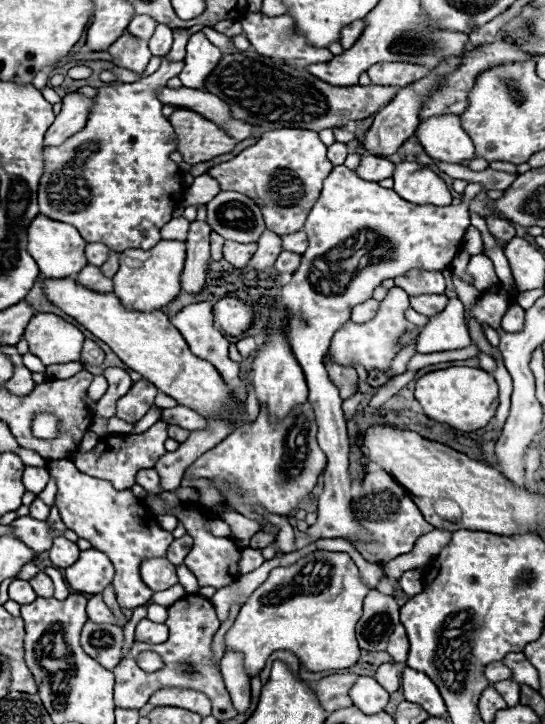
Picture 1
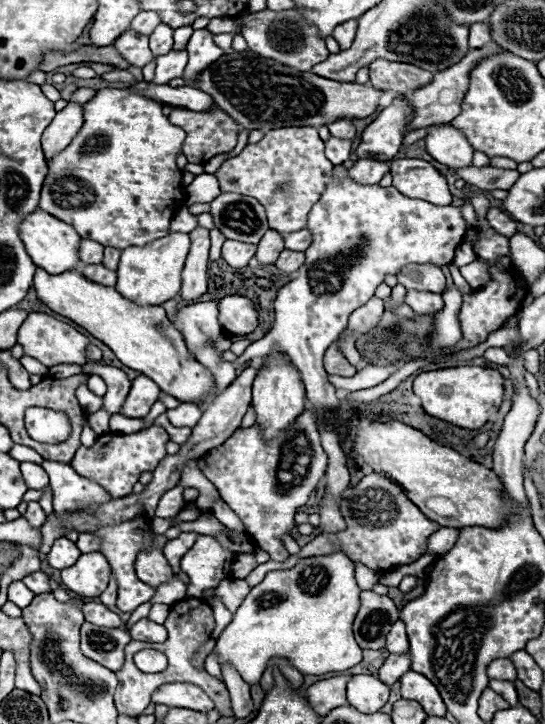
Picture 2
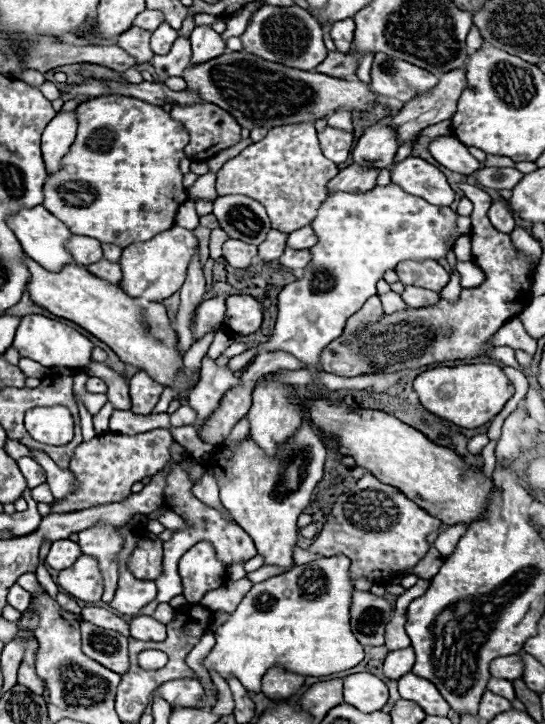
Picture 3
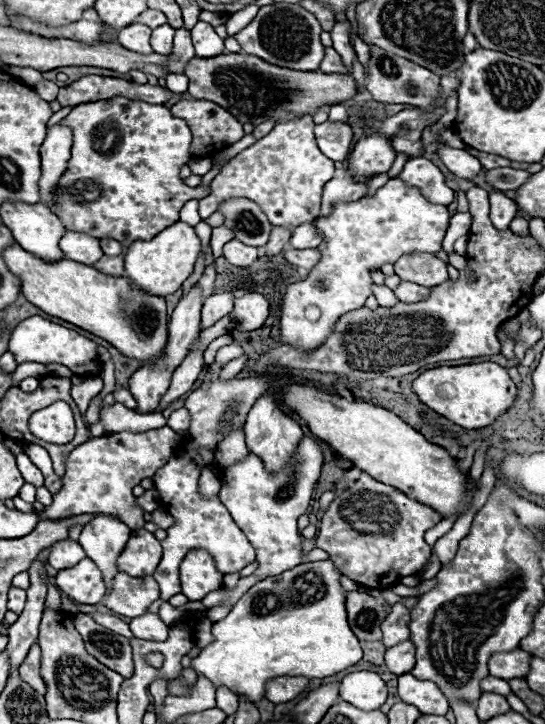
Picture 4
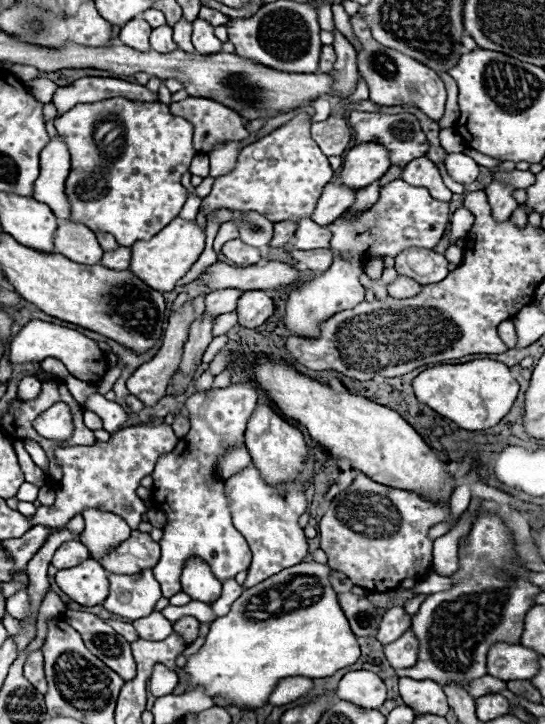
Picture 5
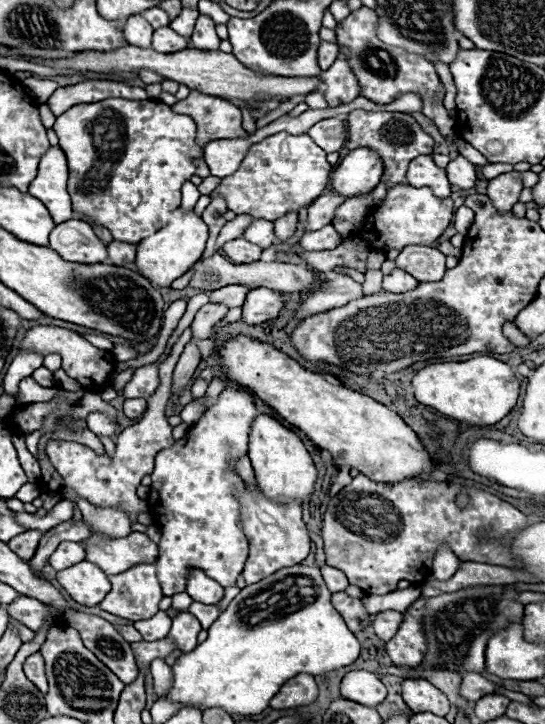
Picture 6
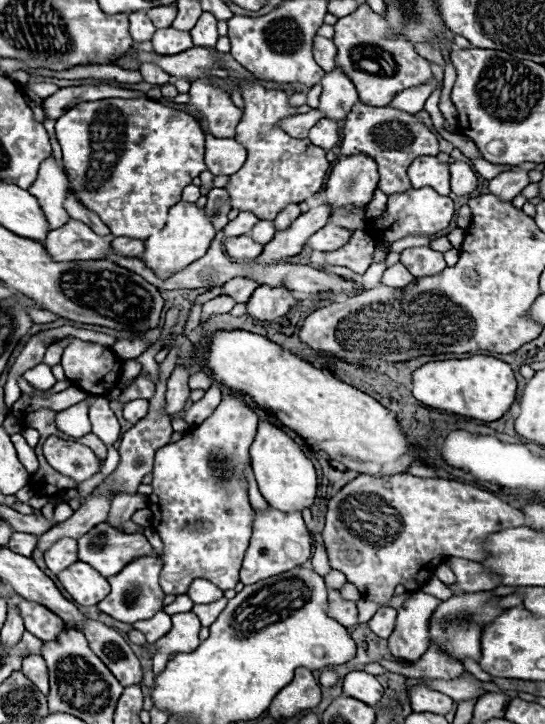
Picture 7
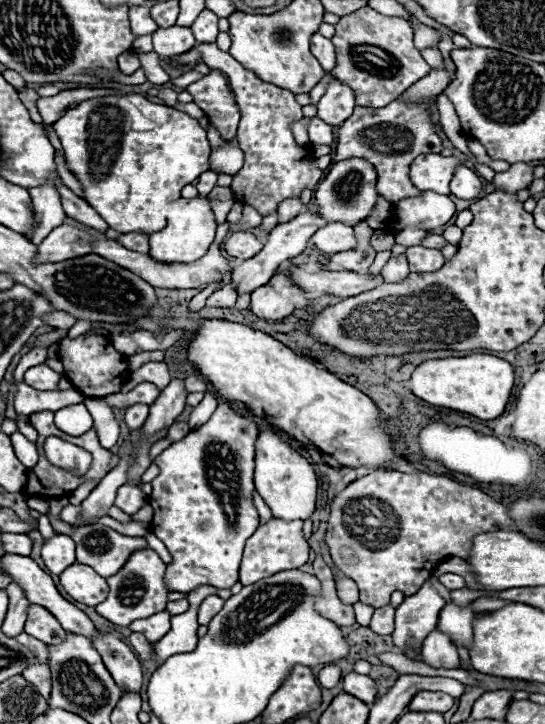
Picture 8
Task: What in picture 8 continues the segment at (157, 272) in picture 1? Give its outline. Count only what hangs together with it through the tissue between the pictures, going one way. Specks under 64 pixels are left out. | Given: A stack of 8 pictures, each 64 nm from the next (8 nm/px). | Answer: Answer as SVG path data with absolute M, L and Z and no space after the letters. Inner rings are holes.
M200 194L190 200L178 198L176 202L170 204L168 224L150 236L150 246L152 246L150 252L152 258L156 258L158 262L192 262L208 252L210 244L214 242L214 234L216 234L216 218L208 198Z

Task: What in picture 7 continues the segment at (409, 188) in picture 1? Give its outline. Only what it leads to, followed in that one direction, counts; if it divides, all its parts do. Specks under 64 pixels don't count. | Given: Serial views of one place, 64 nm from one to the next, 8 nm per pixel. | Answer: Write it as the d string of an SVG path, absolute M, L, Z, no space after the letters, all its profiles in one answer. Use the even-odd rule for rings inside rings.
M418 156L410 168L408 176L412 188L434 188L438 194L450 194L450 162L440 162L436 156Z

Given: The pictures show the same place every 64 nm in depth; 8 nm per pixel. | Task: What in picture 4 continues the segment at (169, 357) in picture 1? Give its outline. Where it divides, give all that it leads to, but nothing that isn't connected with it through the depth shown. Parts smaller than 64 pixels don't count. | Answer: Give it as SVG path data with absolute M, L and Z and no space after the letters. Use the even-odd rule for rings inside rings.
M12 242L2 252L8 270L18 276L22 294L50 316L72 322L114 344L122 354L152 362L166 346L166 302L160 296L140 292L132 286L128 276L110 276L94 266L78 264L74 260L46 262Z

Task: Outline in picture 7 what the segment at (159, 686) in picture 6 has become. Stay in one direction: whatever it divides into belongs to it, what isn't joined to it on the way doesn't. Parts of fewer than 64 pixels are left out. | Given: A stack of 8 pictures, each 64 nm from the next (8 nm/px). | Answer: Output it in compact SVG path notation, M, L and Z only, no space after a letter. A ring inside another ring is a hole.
M180 613L172 615L172 628L166 636L156 642L154 654L154 674L160 674L166 668L166 662L176 652L192 652L198 648L198 633L201 628L199 619L186 618Z

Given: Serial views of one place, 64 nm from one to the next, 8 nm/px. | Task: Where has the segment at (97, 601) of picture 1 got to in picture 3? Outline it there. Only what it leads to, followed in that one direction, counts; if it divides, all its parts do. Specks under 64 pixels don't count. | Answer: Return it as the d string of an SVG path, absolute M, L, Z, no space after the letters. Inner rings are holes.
M88 606L82 610L82 618L84 620L90 620L92 624L100 626L100 628L108 628L108 630L116 630L124 636L128 636L128 622L124 622L122 618L118 618L116 614L104 610L104 608L98 608L98 606Z

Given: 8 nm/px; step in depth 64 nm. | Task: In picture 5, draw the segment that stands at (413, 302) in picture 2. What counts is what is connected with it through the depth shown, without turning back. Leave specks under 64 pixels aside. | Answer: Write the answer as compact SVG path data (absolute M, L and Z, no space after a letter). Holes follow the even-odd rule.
M398 274L398 278L396 278L394 282L390 282L390 284L386 286L386 290L388 290L388 294L394 296L394 298L410 298L410 296L418 294L418 292L422 290L422 286L420 286L416 280Z

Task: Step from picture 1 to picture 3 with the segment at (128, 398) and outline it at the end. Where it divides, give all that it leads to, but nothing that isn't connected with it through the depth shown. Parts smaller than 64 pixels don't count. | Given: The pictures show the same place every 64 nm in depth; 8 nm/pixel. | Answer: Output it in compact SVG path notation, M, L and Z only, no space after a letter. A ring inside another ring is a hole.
M138 372L130 378L130 396L134 414L150 414L160 400L164 386L154 382L146 372Z

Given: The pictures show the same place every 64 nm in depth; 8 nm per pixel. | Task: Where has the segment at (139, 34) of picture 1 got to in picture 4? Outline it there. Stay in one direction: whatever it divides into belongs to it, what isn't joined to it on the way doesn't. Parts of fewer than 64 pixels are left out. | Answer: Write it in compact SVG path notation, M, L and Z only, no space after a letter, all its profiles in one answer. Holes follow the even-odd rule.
M146 10L138 16L138 20L150 28L156 28L158 24L164 24L166 22L166 16L162 12L156 12L156 10Z

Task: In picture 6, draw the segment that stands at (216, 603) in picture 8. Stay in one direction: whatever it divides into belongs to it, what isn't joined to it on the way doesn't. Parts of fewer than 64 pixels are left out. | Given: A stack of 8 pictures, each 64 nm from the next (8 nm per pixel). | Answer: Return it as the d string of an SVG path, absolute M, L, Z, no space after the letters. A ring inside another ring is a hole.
M192 602L192 606L188 608L188 612L192 612L200 620L200 624L202 624L204 630L220 616L218 604L210 604L208 606L208 604L200 604L200 602Z

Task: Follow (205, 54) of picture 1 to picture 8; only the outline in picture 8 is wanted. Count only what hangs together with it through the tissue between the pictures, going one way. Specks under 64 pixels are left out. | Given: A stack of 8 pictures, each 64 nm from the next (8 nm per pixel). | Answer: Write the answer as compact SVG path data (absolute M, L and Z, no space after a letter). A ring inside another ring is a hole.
M204 10L200 12L200 16L196 18L196 22L190 26L194 36L196 36L196 42L216 42L216 36L218 36L218 16L210 10Z

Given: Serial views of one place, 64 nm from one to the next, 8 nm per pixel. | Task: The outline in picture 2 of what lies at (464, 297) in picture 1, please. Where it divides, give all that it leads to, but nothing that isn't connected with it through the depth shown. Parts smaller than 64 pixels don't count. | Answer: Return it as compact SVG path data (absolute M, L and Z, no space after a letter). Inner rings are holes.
M451 262L448 265L448 267L449 267L451 276L453 278L453 282L454 284L456 284L456 286L458 286L460 292L462 292L462 295L466 295L474 291L472 288L470 288L470 286L468 286L464 278L461 276L459 269L454 265L453 262Z

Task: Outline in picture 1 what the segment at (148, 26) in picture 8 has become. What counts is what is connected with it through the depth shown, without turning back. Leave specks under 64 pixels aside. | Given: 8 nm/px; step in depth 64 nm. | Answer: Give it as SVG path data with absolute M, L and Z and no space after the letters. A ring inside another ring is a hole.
M122 34L110 48L108 52L114 56L114 64L120 68L134 70L138 74L144 72L146 64L150 62L152 54L148 50L148 42L134 38L132 34Z

